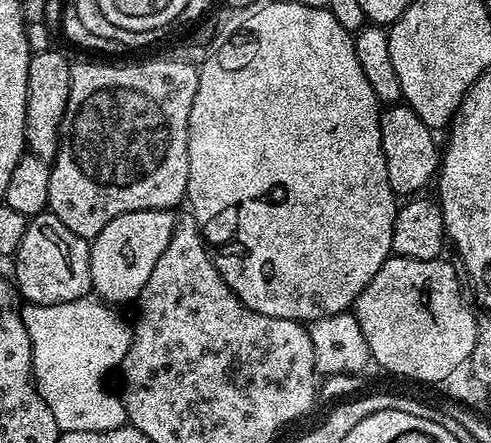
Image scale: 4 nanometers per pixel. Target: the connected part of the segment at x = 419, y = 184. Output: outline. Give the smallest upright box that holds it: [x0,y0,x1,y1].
[380,102,441,198]

